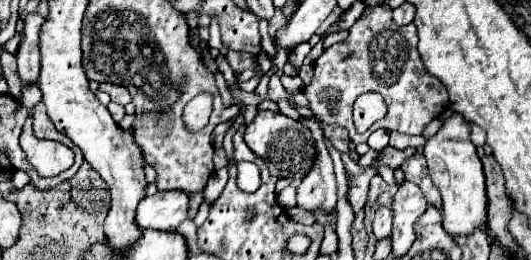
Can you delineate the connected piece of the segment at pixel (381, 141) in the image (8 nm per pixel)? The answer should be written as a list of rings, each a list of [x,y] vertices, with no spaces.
[[[378,129],[373,132],[367,144],[374,150],[382,150],[389,145],[389,132],[384,129]]]

